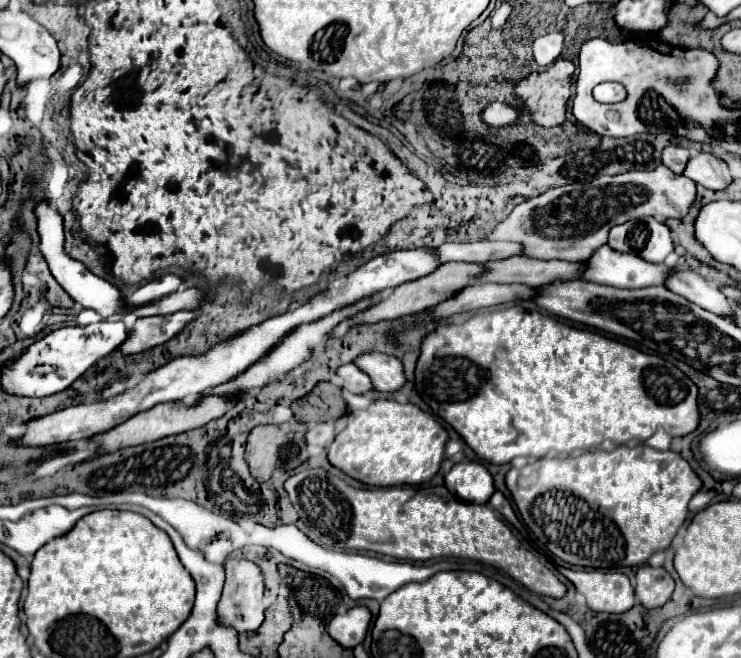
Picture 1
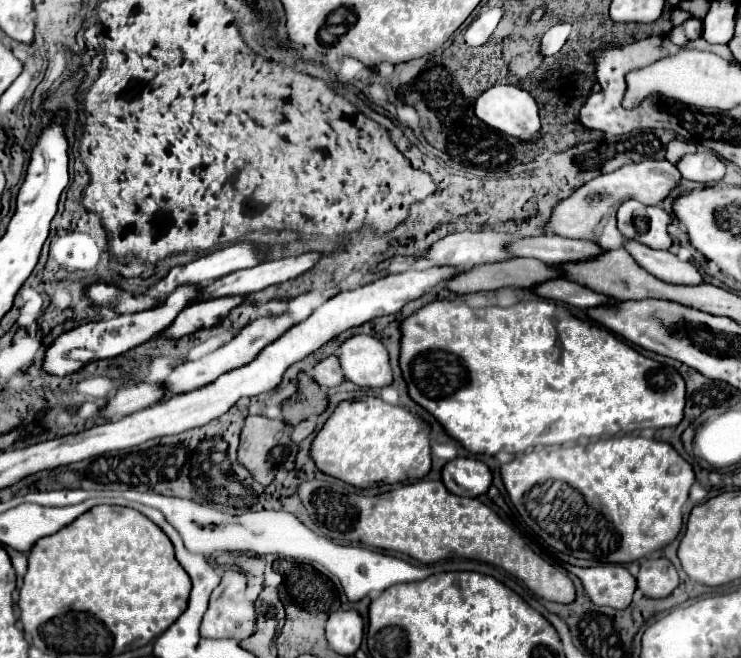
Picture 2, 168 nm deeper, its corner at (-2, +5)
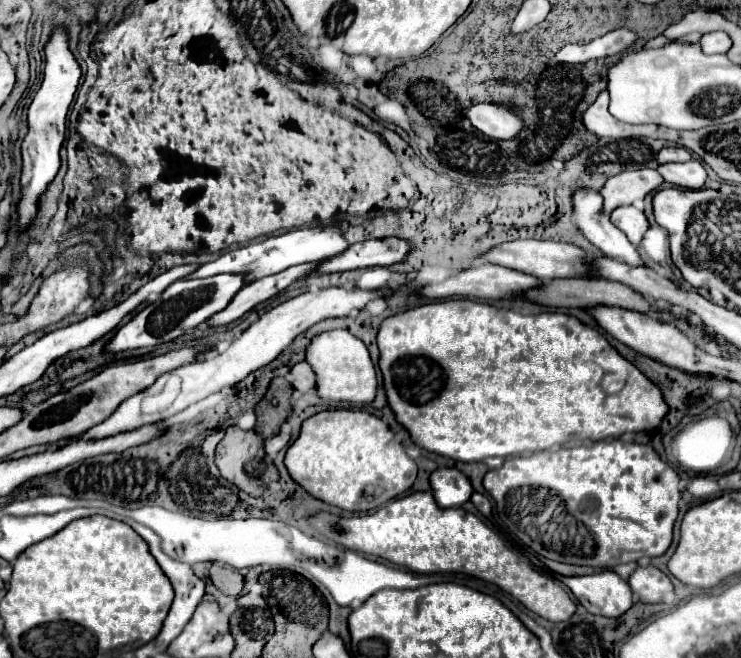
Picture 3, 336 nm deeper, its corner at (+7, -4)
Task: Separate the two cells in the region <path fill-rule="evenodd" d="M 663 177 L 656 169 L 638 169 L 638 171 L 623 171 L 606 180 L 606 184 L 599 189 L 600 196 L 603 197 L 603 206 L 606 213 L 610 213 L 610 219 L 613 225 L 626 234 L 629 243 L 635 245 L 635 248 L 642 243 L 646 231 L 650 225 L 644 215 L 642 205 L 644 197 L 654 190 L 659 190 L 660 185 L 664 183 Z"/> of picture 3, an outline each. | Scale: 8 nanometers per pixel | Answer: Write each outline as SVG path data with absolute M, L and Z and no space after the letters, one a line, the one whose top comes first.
M638 169L616 174L608 178L606 184L599 189L604 209L606 213L611 213L617 207L640 206L644 203L644 197L659 190L664 182L656 169Z
M638 205L617 207L610 213L612 224L626 234L629 243L635 245L635 248L642 243L646 231L650 227L649 221L644 214L644 210Z

